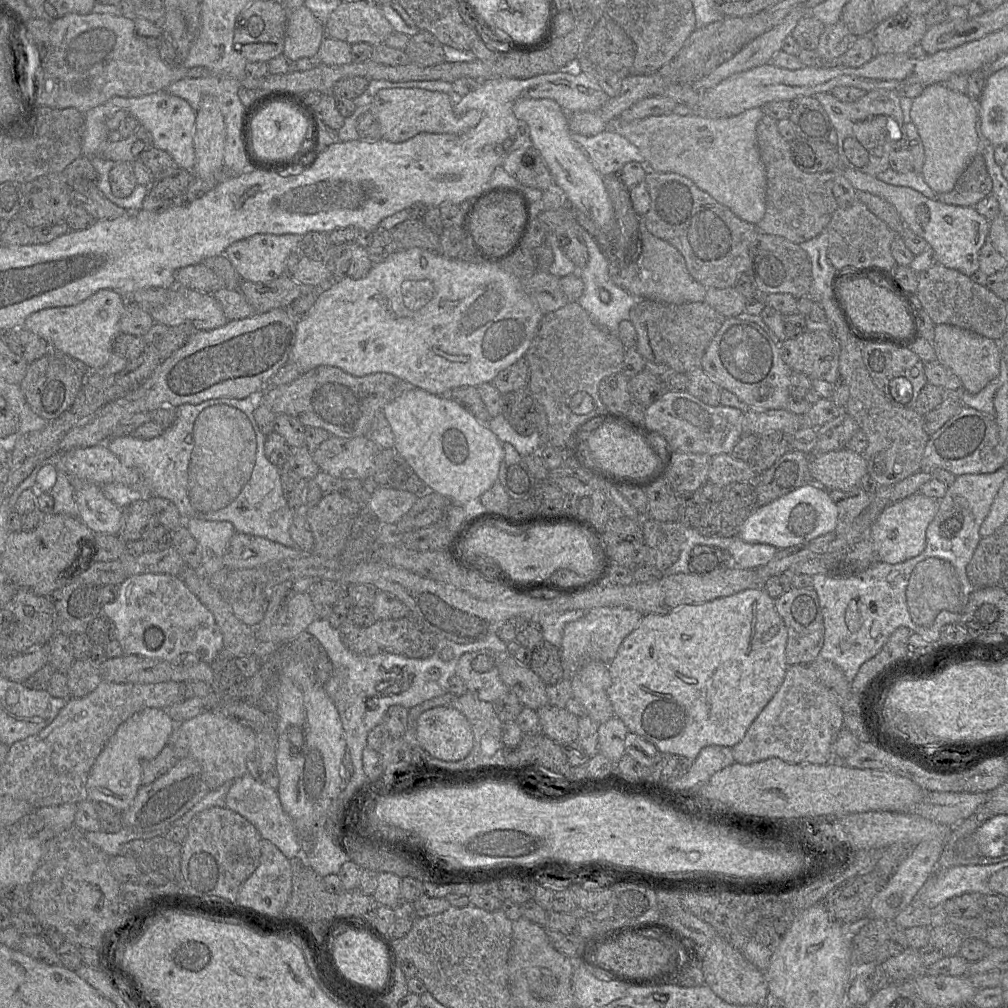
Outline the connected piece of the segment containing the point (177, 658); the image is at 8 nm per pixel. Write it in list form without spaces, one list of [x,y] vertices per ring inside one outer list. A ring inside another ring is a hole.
[[[144,573],[128,576],[120,585],[117,598],[102,604],[102,613],[116,628],[116,639],[124,654],[137,654],[174,664],[210,664],[223,650],[223,635],[212,612],[192,593],[184,581],[170,574]]]

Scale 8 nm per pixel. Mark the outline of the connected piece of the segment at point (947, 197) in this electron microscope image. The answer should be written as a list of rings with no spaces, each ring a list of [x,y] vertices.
[[[978,152],[961,173],[954,188],[937,194],[936,200],[958,206],[975,206],[981,199],[992,194],[992,180],[983,155]]]

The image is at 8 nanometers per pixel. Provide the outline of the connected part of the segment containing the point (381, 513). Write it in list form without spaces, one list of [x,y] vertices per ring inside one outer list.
[[[378,487],[367,503],[381,523],[398,522],[414,505],[418,496],[404,490]]]

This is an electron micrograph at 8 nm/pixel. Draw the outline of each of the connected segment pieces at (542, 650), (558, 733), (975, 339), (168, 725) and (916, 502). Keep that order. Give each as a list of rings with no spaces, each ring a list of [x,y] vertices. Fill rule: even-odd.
[[[545,640],[533,649],[530,668],[546,685],[555,685],[565,678],[560,648]]]
[[[549,703],[537,712],[540,732],[559,745],[577,742],[579,733],[578,717],[566,708],[559,708]]]
[[[937,324],[935,325],[933,346],[936,360],[957,375],[962,382],[963,390],[970,394],[979,393],[1000,373],[1001,341],[986,338],[951,324]]]
[[[145,708],[120,724],[91,767],[87,799],[104,802],[120,811],[127,810],[141,786],[143,765],[159,755],[173,729],[174,722],[167,711],[158,708]]]
[[[918,492],[890,504],[879,514],[869,529],[868,537],[872,540],[880,561],[897,564],[924,551],[926,530],[938,511],[939,500]]]

